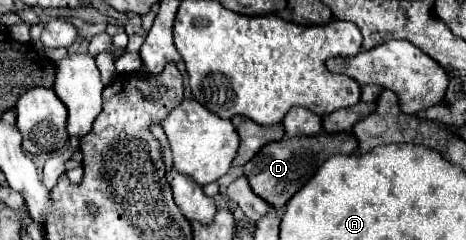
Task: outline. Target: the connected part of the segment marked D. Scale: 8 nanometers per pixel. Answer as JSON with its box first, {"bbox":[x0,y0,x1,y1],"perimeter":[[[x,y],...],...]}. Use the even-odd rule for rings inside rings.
{"bbox":[244,133,358,209],"perimeter":[[[320,133],[314,137],[282,137],[280,141],[274,141],[266,147],[262,147],[246,165],[244,165],[244,175],[248,177],[254,193],[268,201],[272,207],[282,209],[288,199],[306,185],[310,177],[318,171],[318,167],[332,155],[336,153],[354,153],[358,149],[358,139],[354,133]]]}

